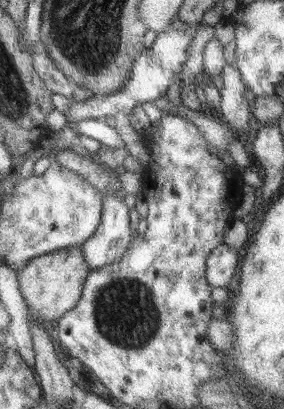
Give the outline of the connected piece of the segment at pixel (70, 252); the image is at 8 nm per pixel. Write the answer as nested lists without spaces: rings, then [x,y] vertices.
[[[68,247],[32,258],[17,273],[20,293],[28,303],[32,317],[55,323],[64,313],[74,309],[80,301],[89,272],[81,247]]]

